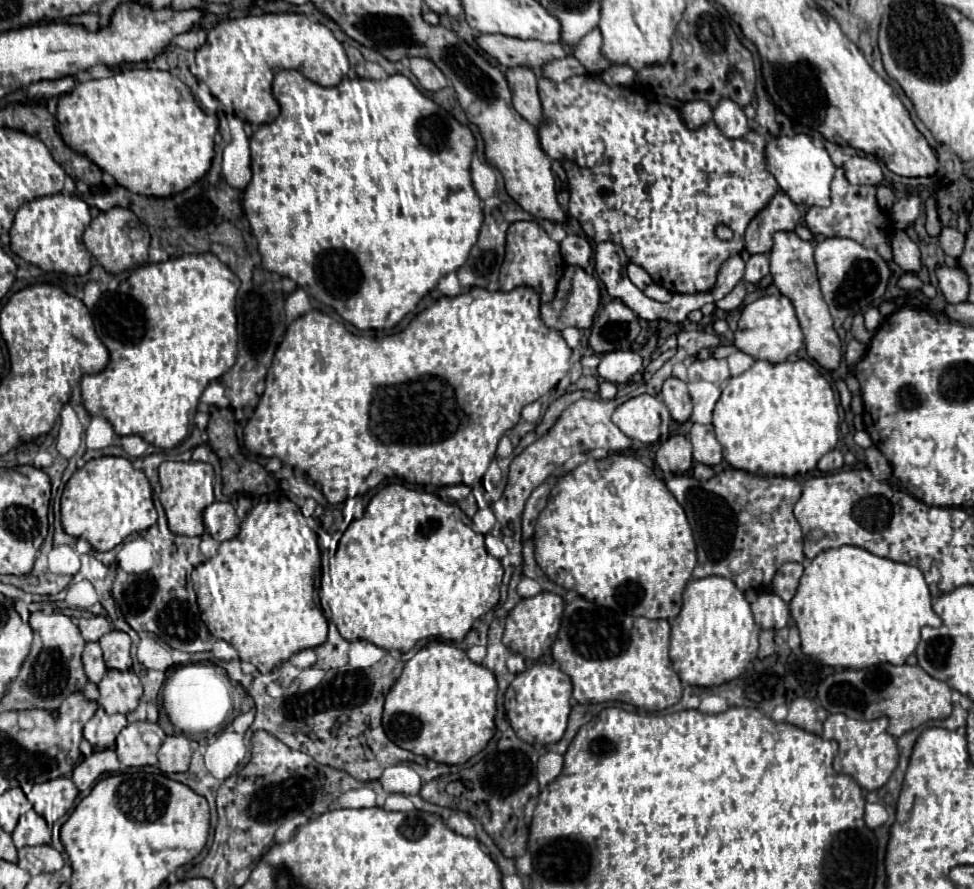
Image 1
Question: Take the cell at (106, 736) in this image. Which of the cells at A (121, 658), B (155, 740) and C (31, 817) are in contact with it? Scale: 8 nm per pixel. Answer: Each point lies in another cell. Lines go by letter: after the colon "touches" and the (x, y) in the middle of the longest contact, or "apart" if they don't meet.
A: apart
B: touches (118, 734)
C: apart

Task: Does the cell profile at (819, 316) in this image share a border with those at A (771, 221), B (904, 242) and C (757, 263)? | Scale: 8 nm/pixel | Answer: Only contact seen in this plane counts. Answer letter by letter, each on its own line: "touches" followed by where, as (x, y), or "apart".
A: touches (774, 233)
B: apart
C: touches (769, 262)

